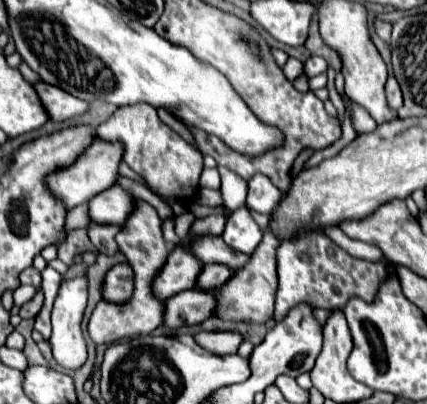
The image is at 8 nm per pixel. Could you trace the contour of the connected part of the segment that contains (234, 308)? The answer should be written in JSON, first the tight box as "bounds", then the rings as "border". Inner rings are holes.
{"bounds":[214,231,278,323],"border":[[[264,231],[264,237],[250,261],[238,269],[220,289],[216,289],[216,309],[214,315],[222,321],[246,321],[246,323],[266,323],[272,319],[274,309],[274,293],[276,293],[276,247],[278,239]]]}

